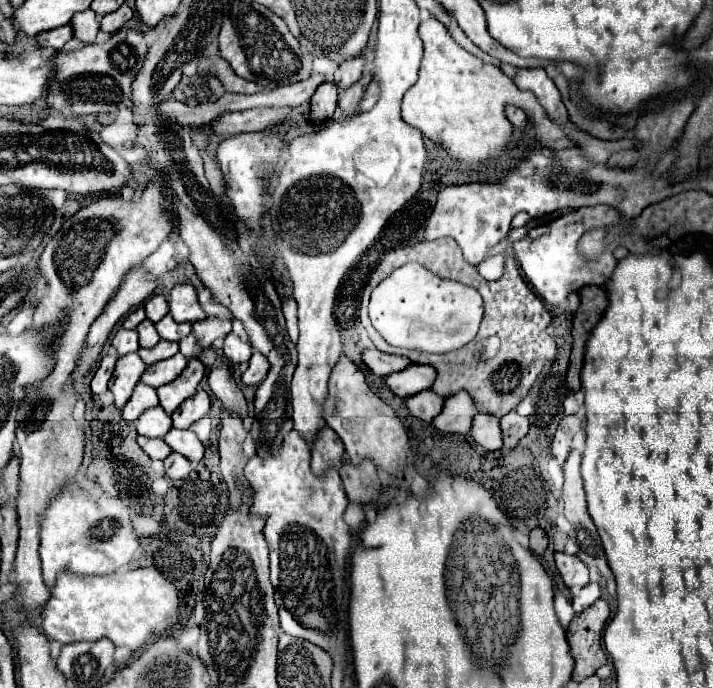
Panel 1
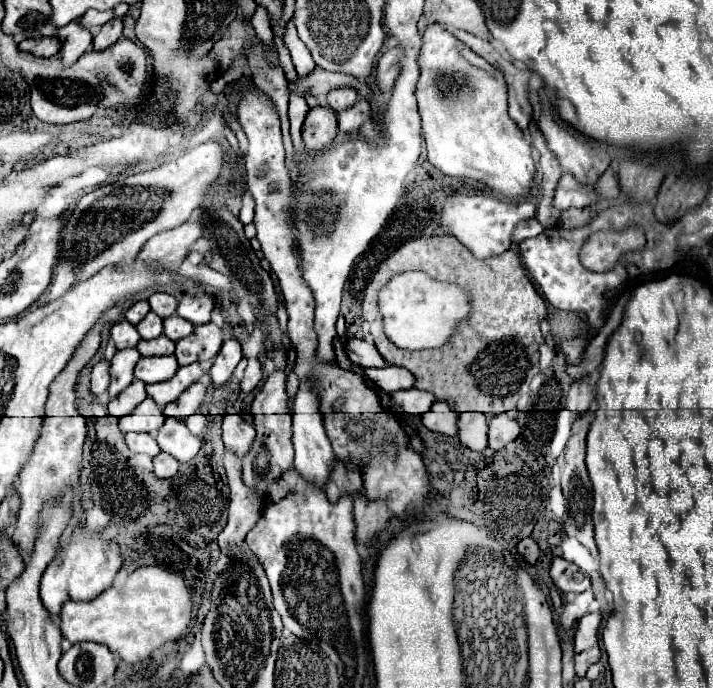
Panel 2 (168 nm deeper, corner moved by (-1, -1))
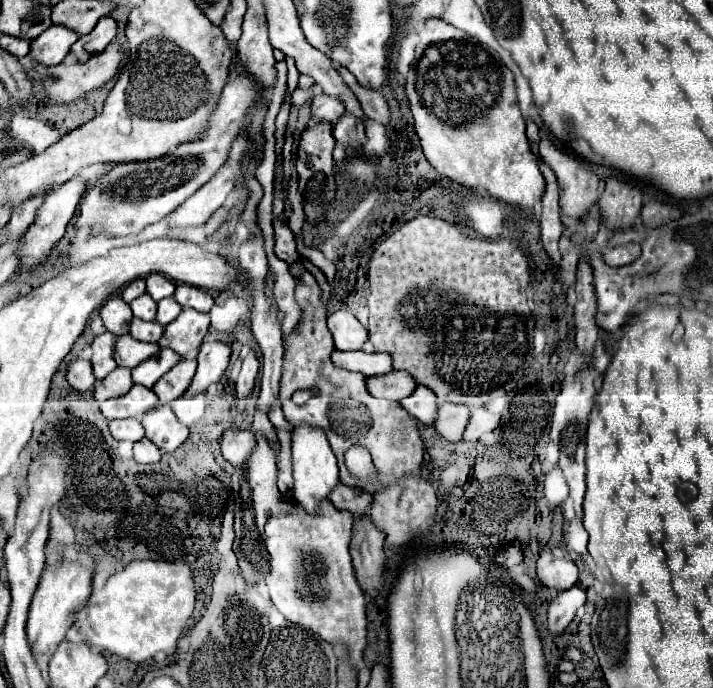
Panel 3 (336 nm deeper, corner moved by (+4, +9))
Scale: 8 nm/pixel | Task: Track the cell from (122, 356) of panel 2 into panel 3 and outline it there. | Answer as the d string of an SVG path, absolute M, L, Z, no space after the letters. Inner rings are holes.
M102 333L98 337L94 337L94 341L90 343L92 347L92 371L96 379L104 379L112 369L116 369L116 361L112 357L114 353L114 341L116 337L112 333Z

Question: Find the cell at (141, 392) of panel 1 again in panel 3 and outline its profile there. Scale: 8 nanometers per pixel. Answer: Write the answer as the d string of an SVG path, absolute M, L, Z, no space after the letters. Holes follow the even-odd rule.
M116 367L108 377L104 377L102 381L96 383L96 387L94 387L94 397L96 397L96 401L106 401L106 399L120 397L120 395L128 393L130 387L132 387L130 369Z

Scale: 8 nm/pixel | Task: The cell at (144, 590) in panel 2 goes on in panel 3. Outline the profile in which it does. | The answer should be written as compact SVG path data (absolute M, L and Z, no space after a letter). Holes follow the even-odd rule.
M132 561L120 573L112 575L100 591L90 595L88 603L76 613L76 623L94 647L142 663L158 651L166 655L176 653L176 641L184 633L194 607L196 589L186 563Z

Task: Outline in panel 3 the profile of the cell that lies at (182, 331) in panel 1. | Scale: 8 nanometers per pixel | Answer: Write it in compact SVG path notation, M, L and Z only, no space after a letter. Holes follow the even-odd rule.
M168 297L168 299L162 299L158 301L158 315L156 315L156 321L160 325L168 325L170 321L174 321L178 315L180 315L182 307L176 303L174 297Z

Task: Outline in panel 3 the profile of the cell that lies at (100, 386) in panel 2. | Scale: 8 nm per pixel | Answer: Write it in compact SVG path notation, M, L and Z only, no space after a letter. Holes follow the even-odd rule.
M76 359L66 367L66 379L70 383L72 389L84 393L84 391L92 391L96 377L92 375L92 365L86 359Z

